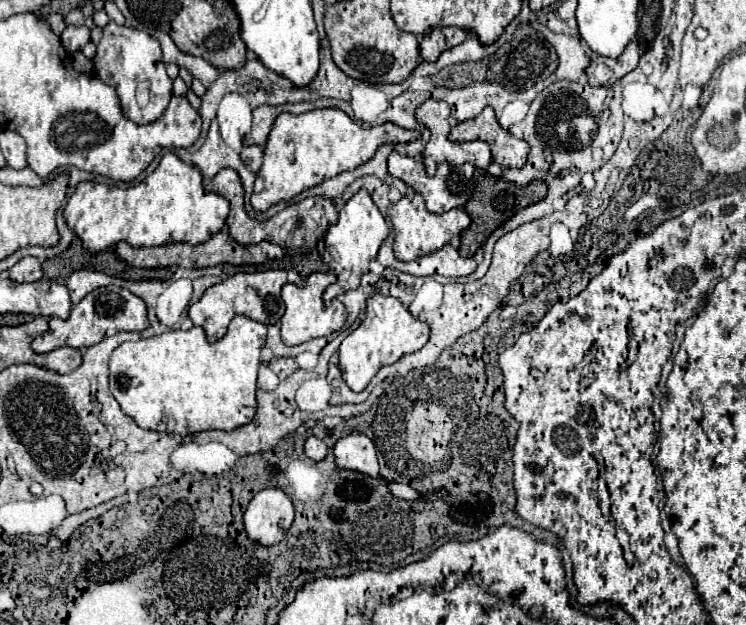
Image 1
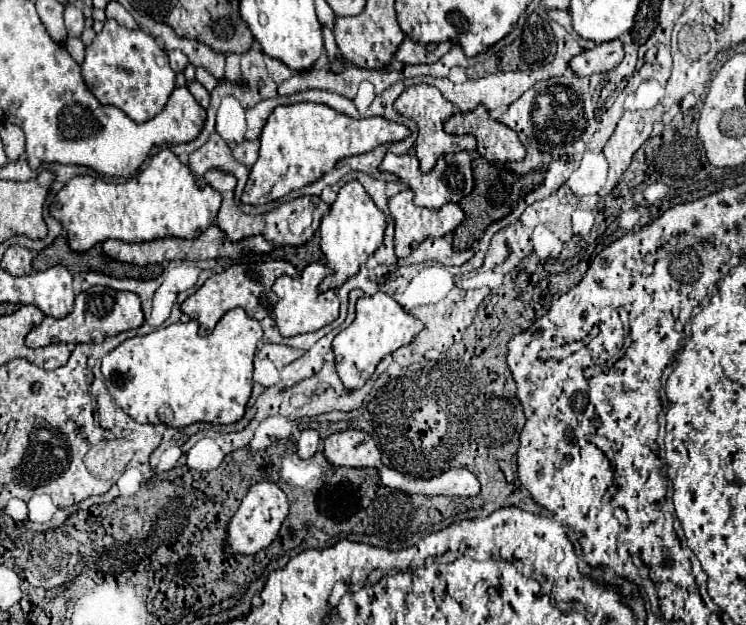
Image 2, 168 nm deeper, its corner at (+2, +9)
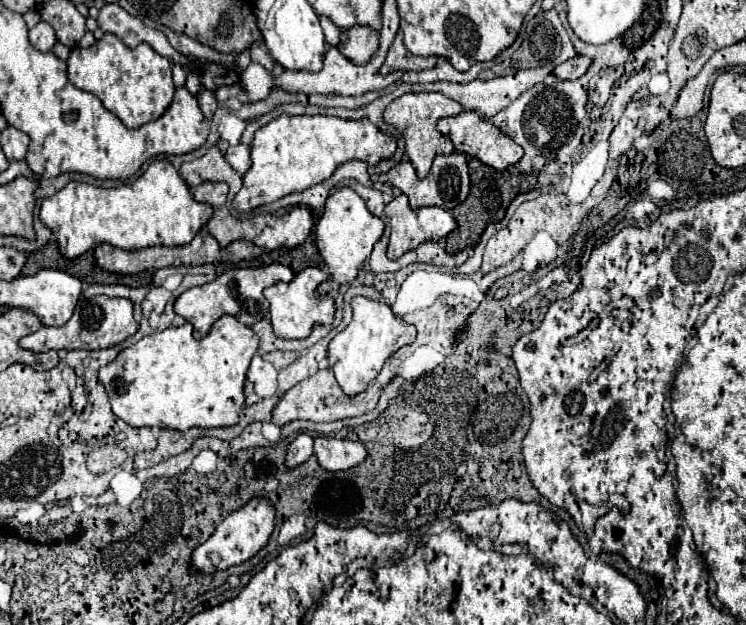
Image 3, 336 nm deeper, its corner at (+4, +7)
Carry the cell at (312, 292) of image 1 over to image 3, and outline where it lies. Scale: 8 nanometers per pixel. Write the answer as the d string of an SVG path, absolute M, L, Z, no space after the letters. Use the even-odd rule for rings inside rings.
M306 267L290 283L276 283L264 289L264 297L270 303L272 329L282 339L306 339L314 325L330 325L334 319L334 303L326 297L316 297L316 287L326 281L328 275L316 267Z

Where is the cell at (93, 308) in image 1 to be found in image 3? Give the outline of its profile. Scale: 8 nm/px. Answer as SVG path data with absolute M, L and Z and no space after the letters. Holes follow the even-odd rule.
M96 295L96 297L82 297L74 309L74 315L68 323L64 323L62 327L40 327L36 333L26 335L20 339L20 345L24 349L30 349L34 353L44 353L50 349L56 351L74 351L74 349L82 349L82 351L94 351L94 349L108 349L114 347L118 343L122 343L126 337L134 335L138 331L138 323L132 315L132 301L128 299L110 299L104 295Z

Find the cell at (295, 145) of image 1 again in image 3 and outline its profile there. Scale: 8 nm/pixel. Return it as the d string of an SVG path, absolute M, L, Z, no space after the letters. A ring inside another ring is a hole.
M280 115L256 131L250 149L252 167L244 175L244 185L234 197L232 205L238 211L252 211L264 203L272 203L288 193L304 191L328 179L338 165L346 161L364 161L378 165L382 159L392 157L396 139L378 131L368 119L346 121L326 115Z

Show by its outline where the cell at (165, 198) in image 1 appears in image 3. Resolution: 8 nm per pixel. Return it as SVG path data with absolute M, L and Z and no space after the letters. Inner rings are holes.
M166 159L152 161L136 181L112 189L70 181L54 197L44 199L40 207L40 221L52 229L66 259L76 259L102 243L128 251L154 245L186 245L210 217L212 207L192 199L188 185Z

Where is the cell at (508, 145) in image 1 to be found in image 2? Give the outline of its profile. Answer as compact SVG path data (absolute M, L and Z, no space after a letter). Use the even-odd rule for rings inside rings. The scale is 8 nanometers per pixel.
M478 105L468 113L452 115L444 123L444 131L452 135L474 135L478 141L478 153L494 163L522 161L526 155L526 147L518 139L518 133L494 121L484 105Z

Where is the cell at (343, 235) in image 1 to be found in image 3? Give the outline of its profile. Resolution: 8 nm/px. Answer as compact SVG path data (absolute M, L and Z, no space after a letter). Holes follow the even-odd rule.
M350 187L334 191L326 199L322 217L316 223L316 247L324 263L328 265L330 277L338 285L352 283L358 275L358 269L364 265L364 261L372 253L372 245L382 237L382 233L384 233L384 221L366 209L358 193L354 193Z

